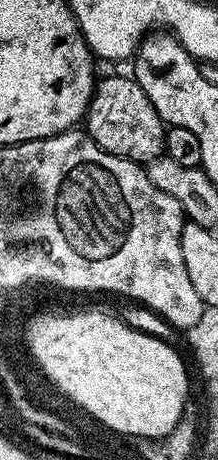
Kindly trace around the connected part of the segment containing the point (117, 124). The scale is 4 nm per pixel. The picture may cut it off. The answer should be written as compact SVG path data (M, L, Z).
M131 75L107 77L104 81L102 78L96 84L91 105L87 109L85 132L105 151L136 163L154 163L160 160L167 144L167 129L161 115L157 115L157 107L149 103L149 95L141 91Z

